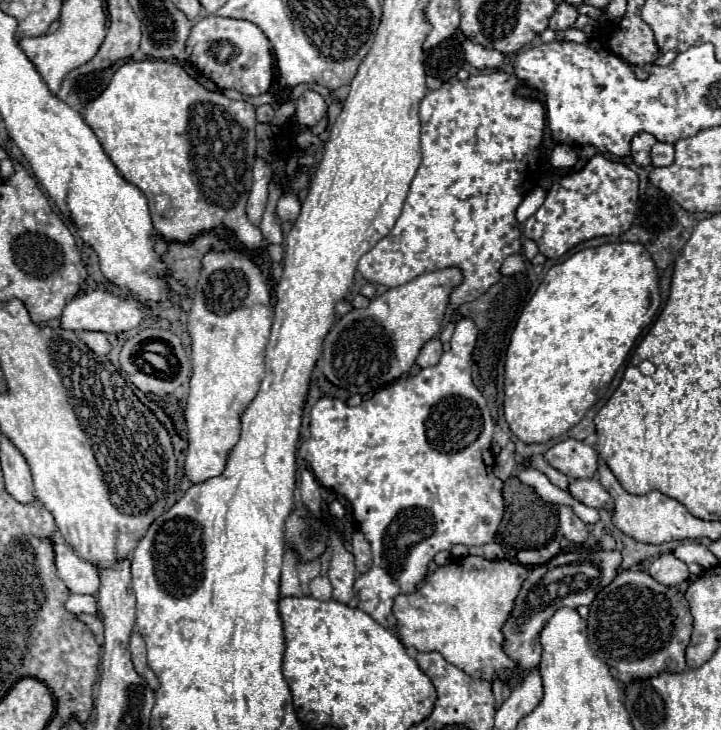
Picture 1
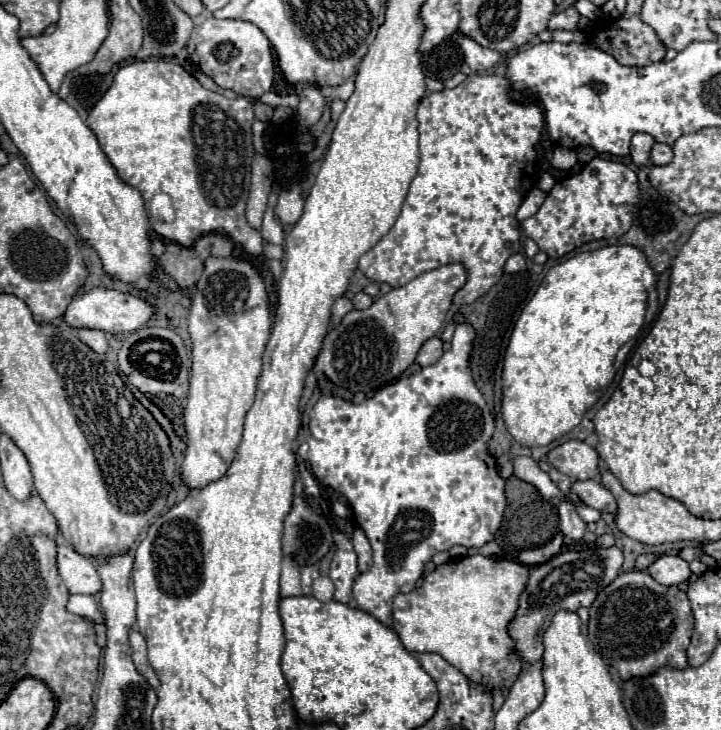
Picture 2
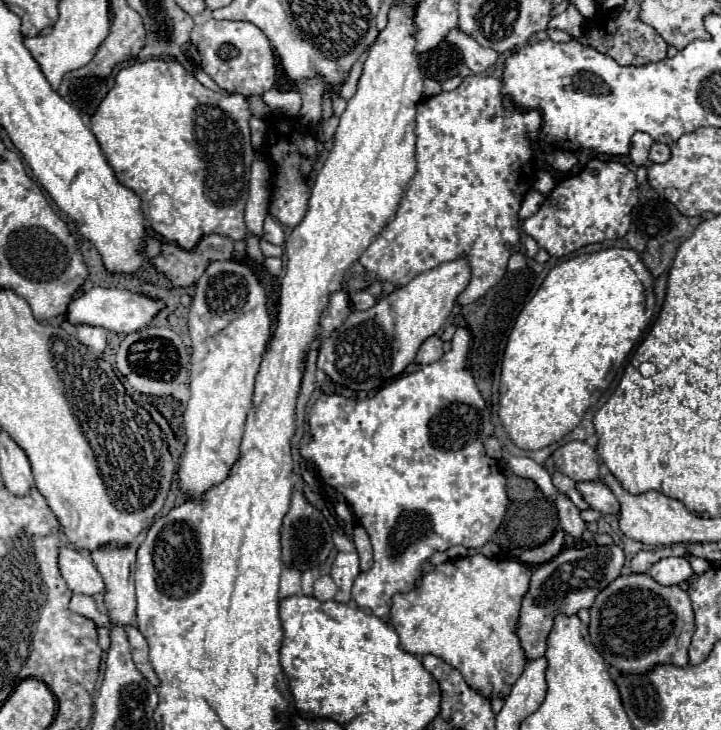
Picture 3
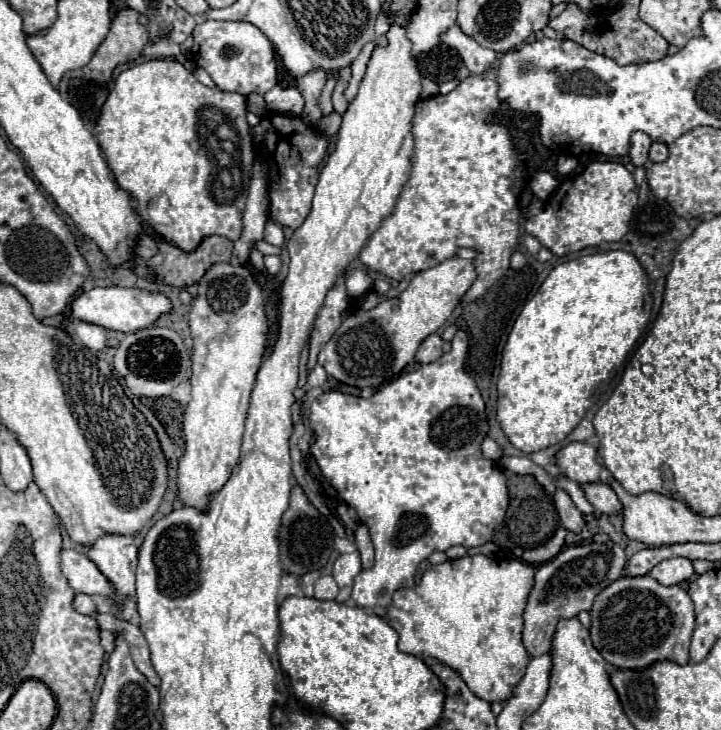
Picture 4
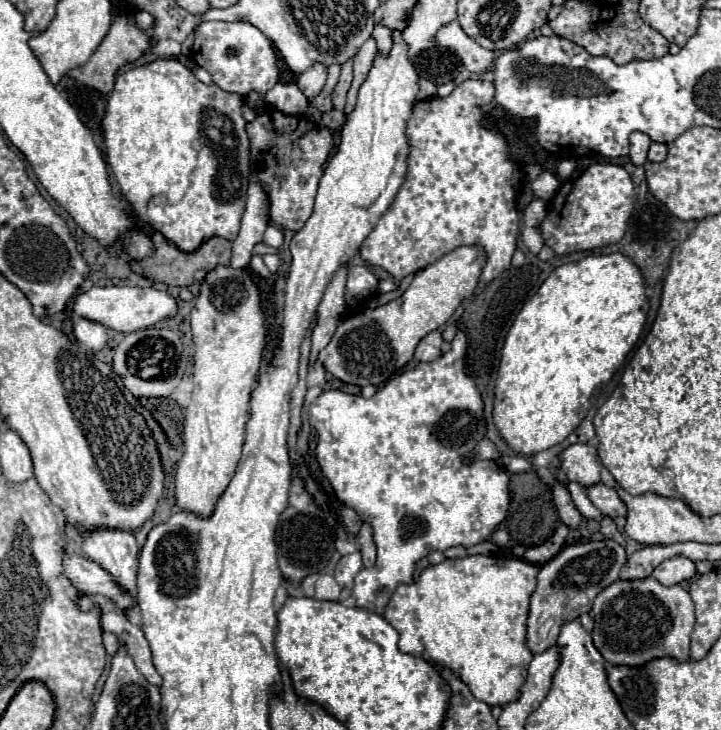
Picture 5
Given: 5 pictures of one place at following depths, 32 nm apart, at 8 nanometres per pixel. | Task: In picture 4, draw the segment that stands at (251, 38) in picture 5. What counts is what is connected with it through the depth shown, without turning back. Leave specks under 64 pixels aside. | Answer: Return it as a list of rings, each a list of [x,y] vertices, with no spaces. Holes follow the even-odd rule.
[[[206,20],[194,28],[192,56],[200,68],[204,68],[214,84],[224,92],[238,92],[248,96],[250,92],[266,94],[276,86],[276,54],[270,40],[250,22],[216,22]]]

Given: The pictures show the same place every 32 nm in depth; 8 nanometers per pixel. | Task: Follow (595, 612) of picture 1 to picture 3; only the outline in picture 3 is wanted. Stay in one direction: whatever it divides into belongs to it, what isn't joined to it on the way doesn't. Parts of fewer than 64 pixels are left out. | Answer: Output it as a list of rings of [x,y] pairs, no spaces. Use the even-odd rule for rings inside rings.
[[[624,574],[608,584],[590,608],[590,640],[618,672],[648,672],[656,664],[688,664],[694,610],[680,586],[662,586],[648,574]]]

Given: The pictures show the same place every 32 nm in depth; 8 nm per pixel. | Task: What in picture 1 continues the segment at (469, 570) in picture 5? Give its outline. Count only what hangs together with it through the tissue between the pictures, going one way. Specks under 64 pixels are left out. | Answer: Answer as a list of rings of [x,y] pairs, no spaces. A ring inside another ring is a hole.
[[[482,556],[456,558],[428,574],[416,592],[400,594],[394,600],[396,634],[406,648],[416,648],[418,652],[440,652],[446,658],[446,662],[454,664],[474,680],[492,682],[494,678],[500,678],[502,684],[508,684],[510,676],[518,670],[518,664],[514,664],[512,658],[508,660],[508,654],[504,652],[506,638],[502,634],[502,626],[512,614],[516,596],[526,578],[528,568],[518,562],[486,560]]]

